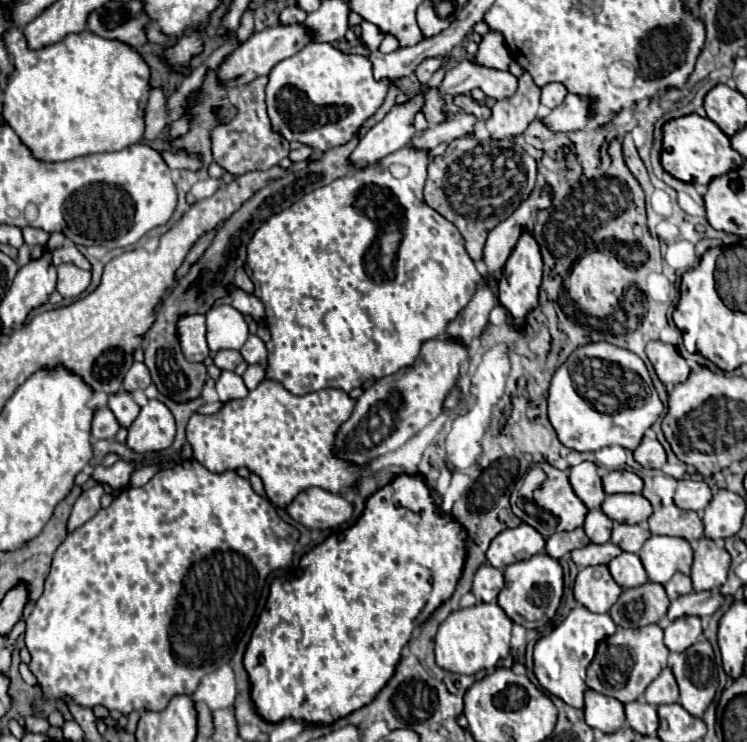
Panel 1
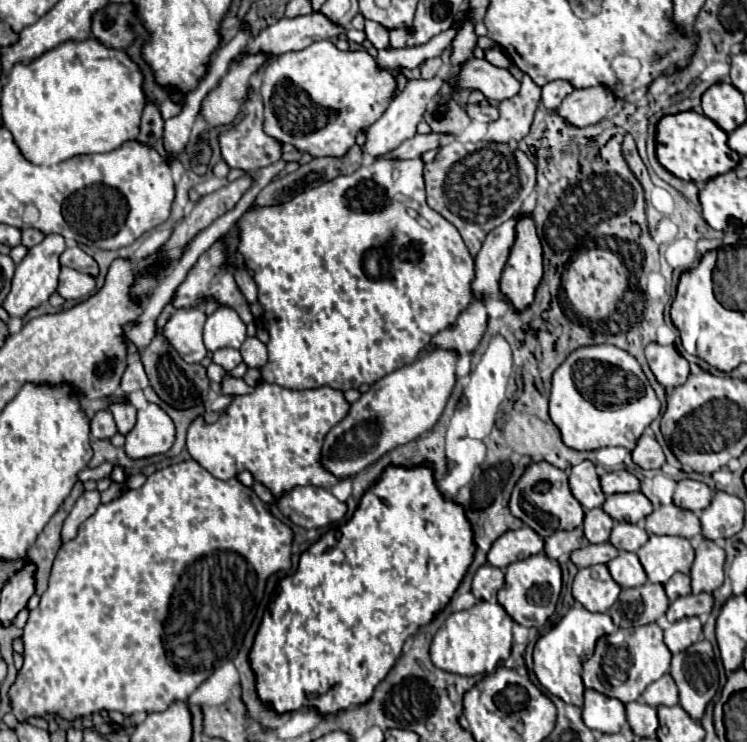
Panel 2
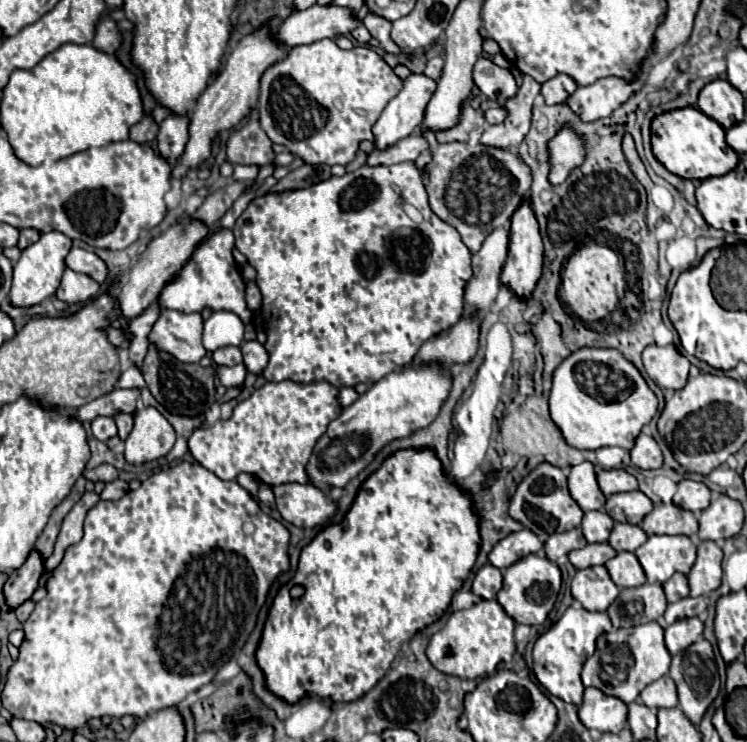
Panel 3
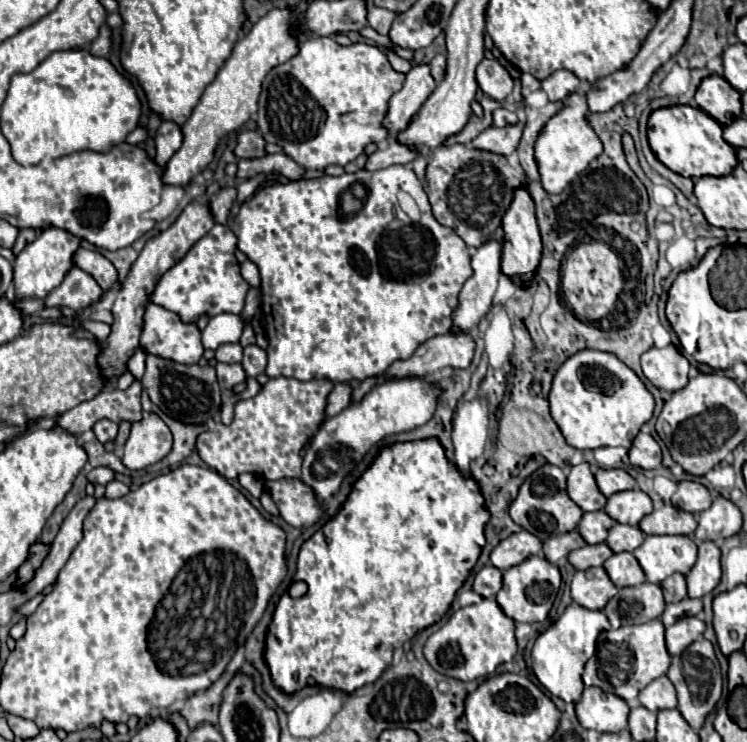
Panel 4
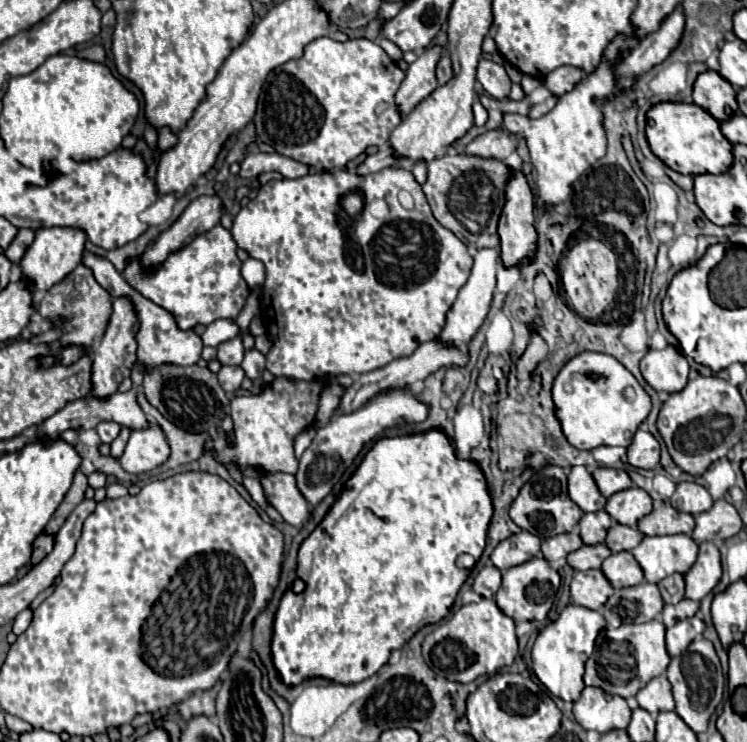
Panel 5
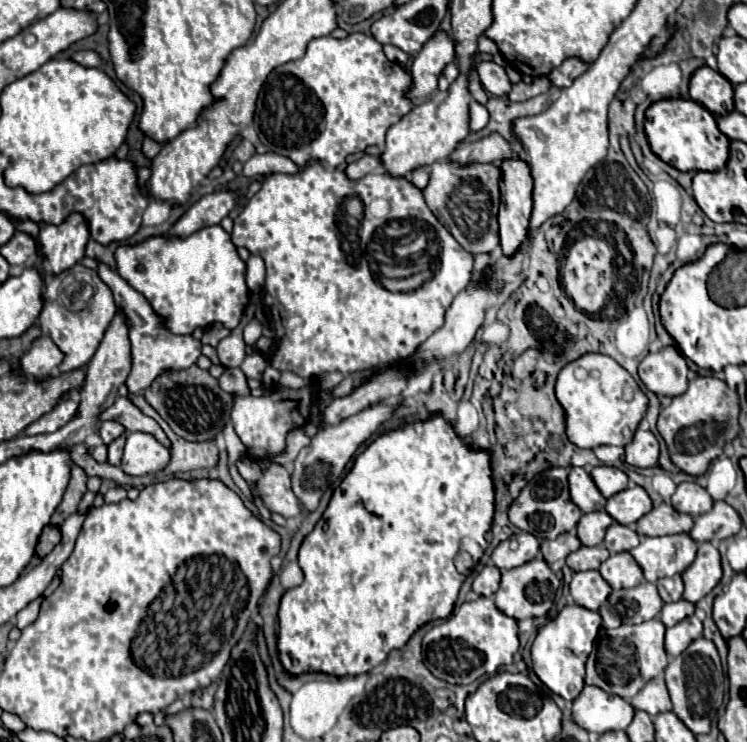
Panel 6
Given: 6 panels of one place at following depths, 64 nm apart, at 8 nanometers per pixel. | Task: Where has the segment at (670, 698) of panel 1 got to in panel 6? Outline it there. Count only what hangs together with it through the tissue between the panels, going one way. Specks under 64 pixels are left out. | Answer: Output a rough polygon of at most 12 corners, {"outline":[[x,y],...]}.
{"outline":[[664,676],[652,678],[634,698],[652,718],[672,710]]}

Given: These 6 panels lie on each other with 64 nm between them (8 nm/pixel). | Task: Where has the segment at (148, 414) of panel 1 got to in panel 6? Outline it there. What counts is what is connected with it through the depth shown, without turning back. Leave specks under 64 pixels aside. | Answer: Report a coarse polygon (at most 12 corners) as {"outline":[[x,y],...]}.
{"outline":[[128,434],[122,470],[144,476],[162,470],[170,450],[152,434]]}

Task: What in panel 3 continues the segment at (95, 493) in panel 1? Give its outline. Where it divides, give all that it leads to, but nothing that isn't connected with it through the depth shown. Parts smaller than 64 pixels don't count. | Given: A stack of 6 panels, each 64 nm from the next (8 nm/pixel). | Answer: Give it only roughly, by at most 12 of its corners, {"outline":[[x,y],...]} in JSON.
{"outline":[[86,492],[62,522],[54,554],[46,560],[52,572],[64,550],[82,538],[82,522],[98,504]]}

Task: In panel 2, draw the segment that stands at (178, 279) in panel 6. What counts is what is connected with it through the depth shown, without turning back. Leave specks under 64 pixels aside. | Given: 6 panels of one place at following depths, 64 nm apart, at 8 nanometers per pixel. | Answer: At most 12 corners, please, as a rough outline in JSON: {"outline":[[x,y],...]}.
{"outline":[[224,246],[204,252],[174,294],[174,306],[206,298],[252,322],[246,298],[224,268]]}

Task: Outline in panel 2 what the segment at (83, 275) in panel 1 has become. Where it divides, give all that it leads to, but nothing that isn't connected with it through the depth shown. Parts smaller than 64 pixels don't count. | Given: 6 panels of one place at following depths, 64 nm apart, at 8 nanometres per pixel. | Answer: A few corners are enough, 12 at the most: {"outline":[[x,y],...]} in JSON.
{"outline":[[62,266],[58,294],[84,298],[96,286],[94,276]]}

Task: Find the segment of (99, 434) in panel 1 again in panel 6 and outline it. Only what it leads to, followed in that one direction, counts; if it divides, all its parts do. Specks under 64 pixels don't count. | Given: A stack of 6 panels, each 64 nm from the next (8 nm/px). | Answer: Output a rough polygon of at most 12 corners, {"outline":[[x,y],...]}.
{"outline":[[102,422],[100,438],[110,444],[124,432],[118,422]]}

